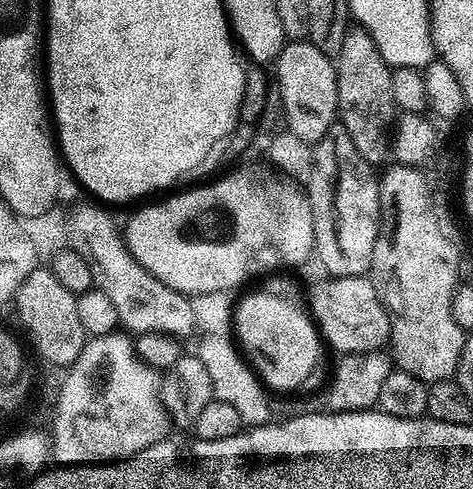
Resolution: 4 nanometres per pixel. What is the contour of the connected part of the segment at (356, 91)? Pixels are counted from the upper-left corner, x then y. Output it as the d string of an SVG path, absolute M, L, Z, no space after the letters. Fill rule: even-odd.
M361 29L347 30L344 45L340 45L336 56L338 80L337 122L352 137L356 153L371 165L385 164L388 148L392 143L392 124L396 119L396 108L392 97L392 68L386 64L380 49L369 34Z

